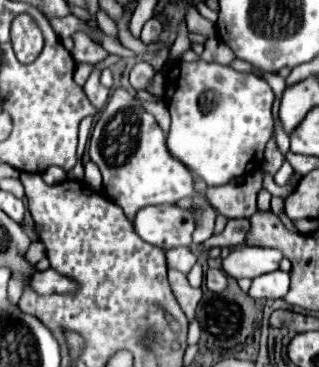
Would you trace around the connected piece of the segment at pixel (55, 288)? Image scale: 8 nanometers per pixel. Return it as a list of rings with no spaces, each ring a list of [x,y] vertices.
[[[45,270],[45,272],[33,272],[29,278],[29,286],[33,292],[45,296],[45,294],[55,294],[55,292],[75,292],[77,284],[73,280],[67,280],[65,276],[55,274],[55,270]]]

